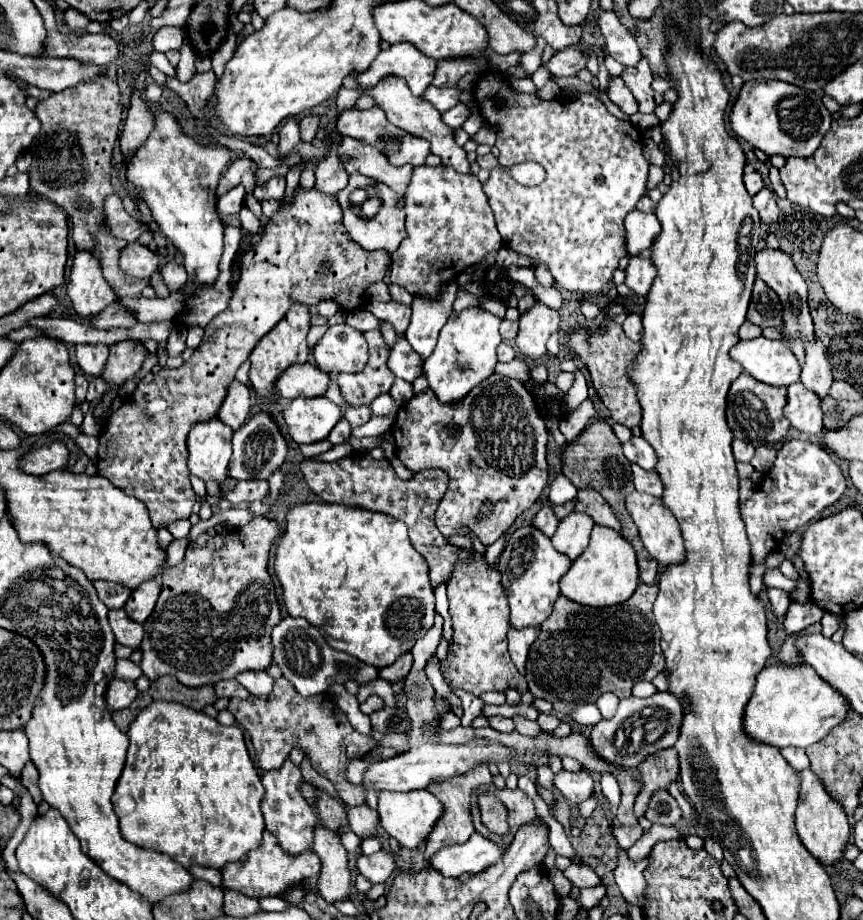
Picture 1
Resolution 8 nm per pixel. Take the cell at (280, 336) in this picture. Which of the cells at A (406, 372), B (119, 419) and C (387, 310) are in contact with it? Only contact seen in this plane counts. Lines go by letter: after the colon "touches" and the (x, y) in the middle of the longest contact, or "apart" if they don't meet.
A: apart
B: touches (277, 323)
C: apart

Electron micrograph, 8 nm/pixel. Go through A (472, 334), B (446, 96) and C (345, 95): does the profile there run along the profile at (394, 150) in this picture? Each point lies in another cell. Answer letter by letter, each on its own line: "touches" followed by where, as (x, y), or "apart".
A: apart
B: apart
C: touches (346, 109)

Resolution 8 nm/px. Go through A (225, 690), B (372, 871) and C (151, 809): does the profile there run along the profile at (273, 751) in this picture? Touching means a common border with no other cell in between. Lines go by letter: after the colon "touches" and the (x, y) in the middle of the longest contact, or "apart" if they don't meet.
A: touches (239, 697)
B: apart
C: touches (241, 728)

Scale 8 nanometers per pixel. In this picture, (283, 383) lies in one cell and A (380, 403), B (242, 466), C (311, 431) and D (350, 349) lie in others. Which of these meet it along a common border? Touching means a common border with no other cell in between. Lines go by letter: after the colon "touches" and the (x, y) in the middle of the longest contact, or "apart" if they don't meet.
A: apart
B: apart
C: touches (307, 397)
D: touches (319, 368)

